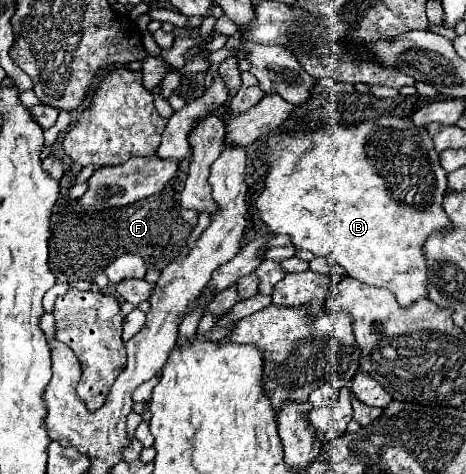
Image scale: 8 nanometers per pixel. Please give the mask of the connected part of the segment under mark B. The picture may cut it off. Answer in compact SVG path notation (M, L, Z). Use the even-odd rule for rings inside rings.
M381 116L381 118L365 120L365 122L359 122L353 126L333 124L333 126L325 126L323 130L319 128L315 132L301 132L299 130L299 132L287 132L287 134L273 134L265 142L263 160L269 166L269 172L265 176L263 190L259 192L259 196L255 200L255 206L259 210L259 218L267 224L271 234L287 234L295 248L309 250L315 256L333 258L339 266L343 266L347 270L347 274L351 278L357 278L359 282L365 282L371 286L381 286L381 288L391 290L401 306L409 306L427 294L427 290L425 290L427 266L425 266L425 258L423 258L423 242L427 240L427 236L431 232L441 230L441 228L449 228L449 218L447 218L445 210L441 208L441 200L447 190L447 172L441 168L439 154L435 152L435 146L423 126L415 126L411 118Z

